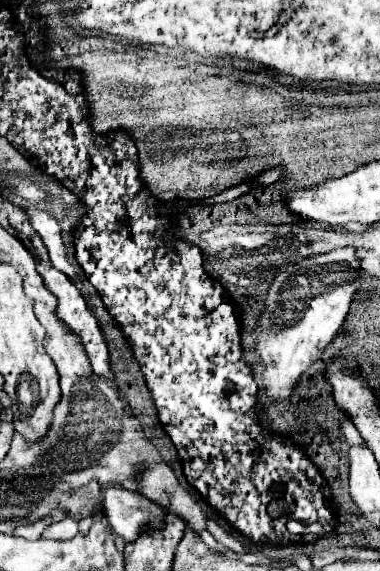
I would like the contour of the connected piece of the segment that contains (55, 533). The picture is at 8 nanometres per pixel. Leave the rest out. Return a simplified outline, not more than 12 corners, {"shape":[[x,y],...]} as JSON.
{"shape":[[71,516],[49,524],[43,538],[69,540],[77,530]]}

